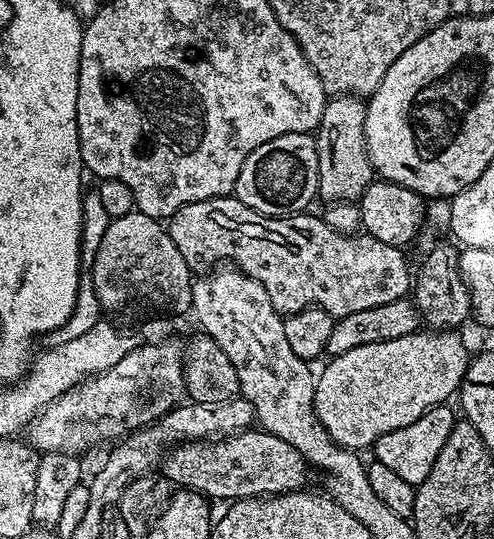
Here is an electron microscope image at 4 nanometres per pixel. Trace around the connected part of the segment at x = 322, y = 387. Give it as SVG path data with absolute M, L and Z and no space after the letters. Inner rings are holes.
M419 329L414 335L395 337L395 341L375 341L375 345L359 345L347 353L334 355L316 376L313 411L327 433L340 445L358 453L372 448L383 433L403 429L411 421L419 421L432 407L440 407L458 394L465 370L469 368L471 351L465 348L456 330Z

